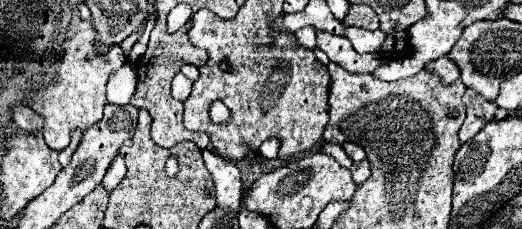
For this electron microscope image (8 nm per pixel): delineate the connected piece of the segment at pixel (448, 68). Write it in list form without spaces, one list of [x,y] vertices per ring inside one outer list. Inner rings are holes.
[[[441,56],[439,60],[429,62],[429,64],[425,66],[425,70],[437,74],[437,76],[443,80],[443,84],[451,84],[451,82],[460,78],[461,75],[460,70],[457,70],[457,66],[455,66],[447,56]]]

